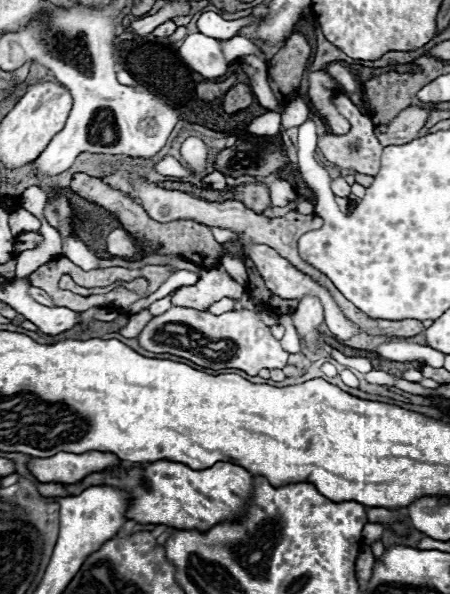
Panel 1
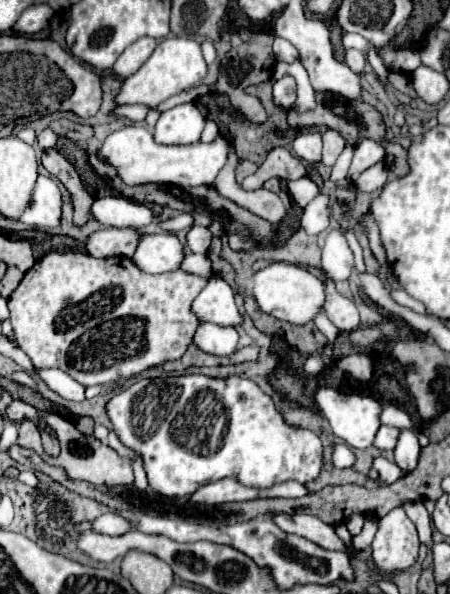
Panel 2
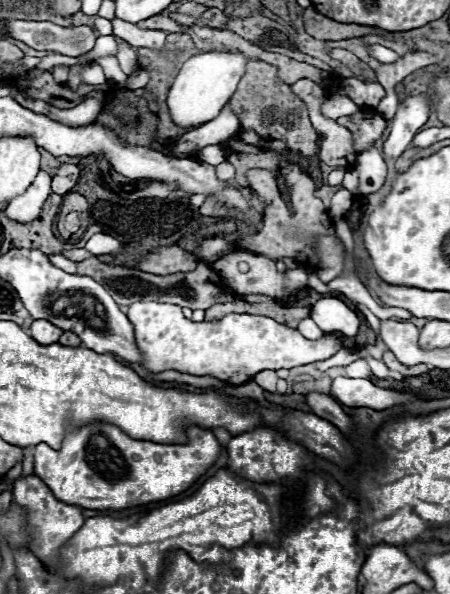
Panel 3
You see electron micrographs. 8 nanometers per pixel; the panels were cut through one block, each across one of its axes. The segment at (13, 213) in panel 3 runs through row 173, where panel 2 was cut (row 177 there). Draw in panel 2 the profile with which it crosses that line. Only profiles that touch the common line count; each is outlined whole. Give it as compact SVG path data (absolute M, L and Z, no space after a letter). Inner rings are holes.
M38 178L30 208L26 208L26 216L22 216L20 222L34 228L58 228L62 224L60 186L52 178Z

